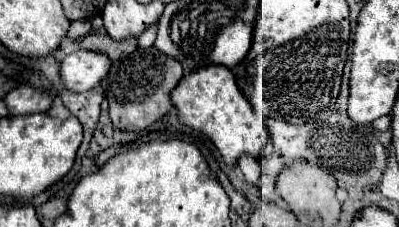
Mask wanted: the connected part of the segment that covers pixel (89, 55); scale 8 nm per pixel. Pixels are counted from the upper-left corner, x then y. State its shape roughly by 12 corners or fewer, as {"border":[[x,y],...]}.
{"border":[[77,50],[61,60],[61,84],[71,92],[95,88],[109,58]]}

